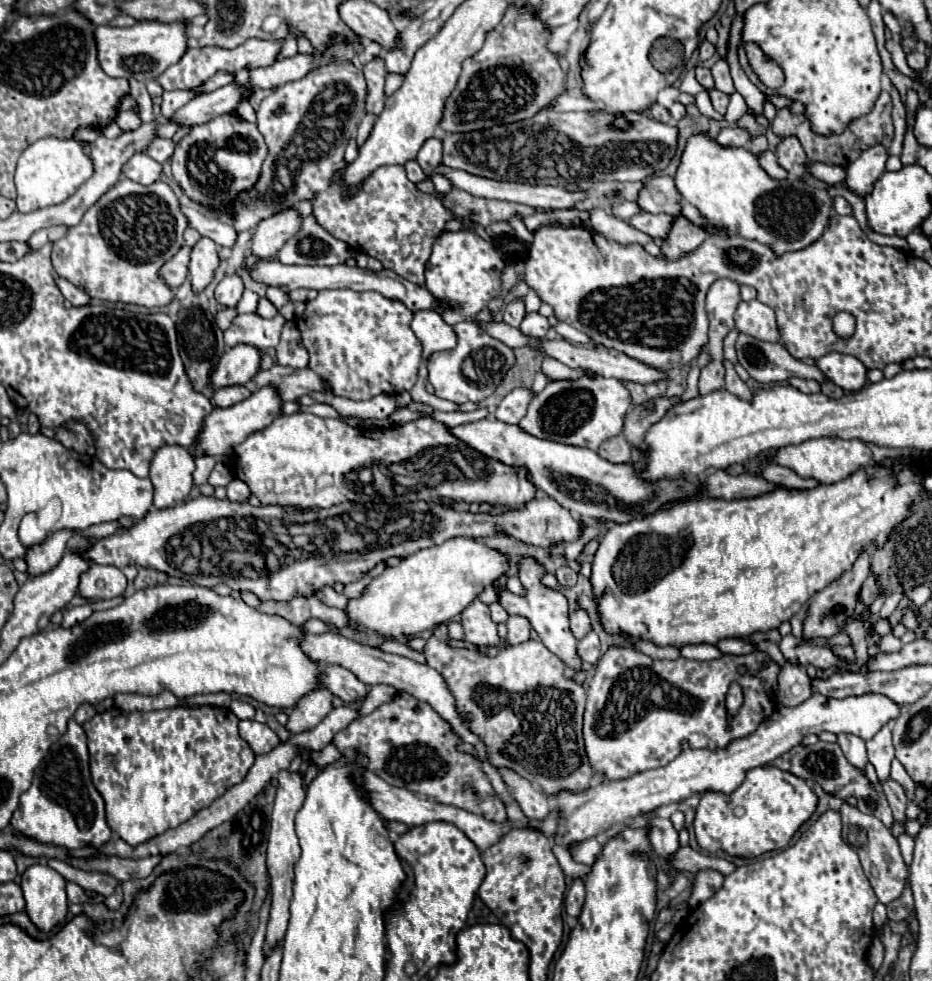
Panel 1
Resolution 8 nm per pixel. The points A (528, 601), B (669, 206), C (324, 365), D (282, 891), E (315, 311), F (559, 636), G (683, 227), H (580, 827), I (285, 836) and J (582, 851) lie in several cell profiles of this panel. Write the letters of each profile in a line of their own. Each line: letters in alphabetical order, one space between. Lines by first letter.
A F
B
C E
D I
G
H
J

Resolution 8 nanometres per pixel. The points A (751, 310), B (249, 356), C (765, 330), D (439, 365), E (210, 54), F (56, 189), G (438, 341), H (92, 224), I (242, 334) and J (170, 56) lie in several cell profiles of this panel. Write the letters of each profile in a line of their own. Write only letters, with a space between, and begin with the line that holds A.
A C
B
D
E
F
G
H
I
J

